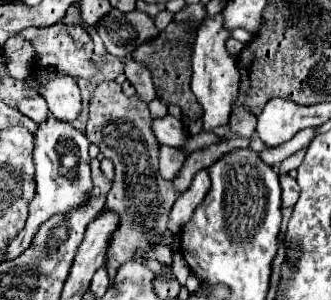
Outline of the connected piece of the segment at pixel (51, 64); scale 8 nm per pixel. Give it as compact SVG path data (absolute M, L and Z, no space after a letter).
M56 23L50 27L42 27L42 29L26 29L22 33L18 33L20 37L24 37L26 41L32 43L32 47L36 49L36 57L30 69L30 85L26 85L26 89L30 91L38 91L38 87L42 87L42 79L50 79L50 75L70 75L74 79L92 79L96 73L100 73L98 65L92 61L92 39L90 35L82 29L82 27L72 27L66 23Z

